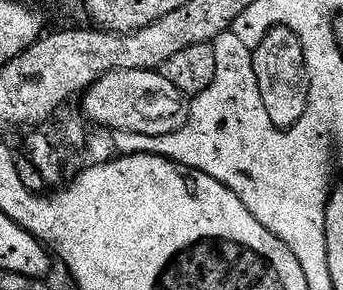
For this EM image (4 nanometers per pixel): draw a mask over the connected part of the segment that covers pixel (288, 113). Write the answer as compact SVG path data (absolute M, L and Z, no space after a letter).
M283 26L271 29L265 39L261 40L261 45L252 52L252 69L256 72L261 100L274 125L282 130L295 126L309 103L309 82L301 40Z

